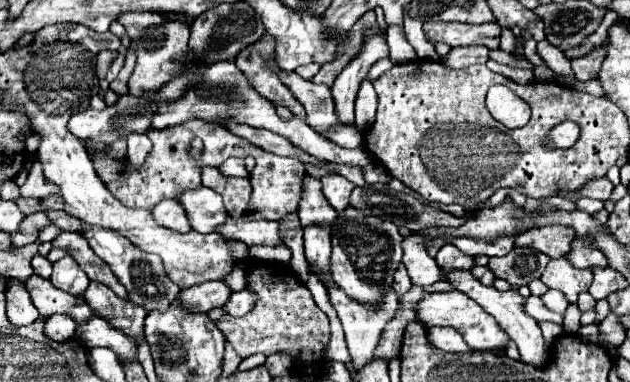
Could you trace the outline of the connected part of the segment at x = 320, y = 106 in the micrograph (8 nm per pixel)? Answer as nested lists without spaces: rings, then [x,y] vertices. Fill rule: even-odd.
[[[280,70],[280,80],[292,90],[296,100],[306,108],[306,122],[320,134],[328,132],[334,126],[334,100],[330,86],[314,84],[302,79],[298,74],[284,74]]]

